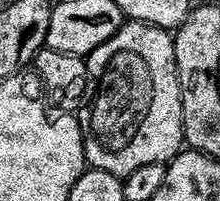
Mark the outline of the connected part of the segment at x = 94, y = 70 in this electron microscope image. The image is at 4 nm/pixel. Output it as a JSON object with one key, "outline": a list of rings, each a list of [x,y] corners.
{"outline":[[[132,20],[85,59],[89,86],[85,107],[77,119],[83,130],[86,163],[120,178],[133,174],[140,166],[167,164],[185,144],[172,33]]]}

